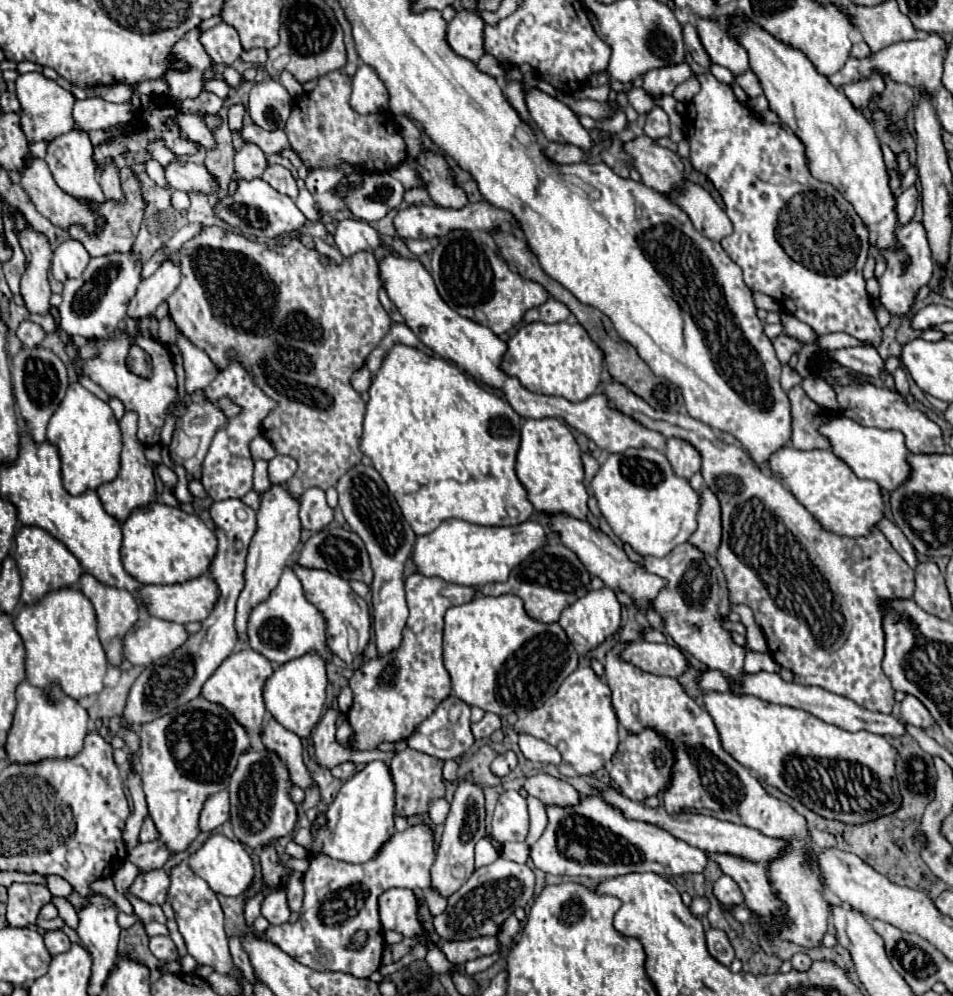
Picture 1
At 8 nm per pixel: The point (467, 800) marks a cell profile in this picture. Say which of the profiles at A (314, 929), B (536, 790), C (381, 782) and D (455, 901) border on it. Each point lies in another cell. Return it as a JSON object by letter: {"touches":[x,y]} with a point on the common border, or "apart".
{"A":{"touches":[431,868]},"B":"apart","C":"apart","D":{"touches":[462,885]}}

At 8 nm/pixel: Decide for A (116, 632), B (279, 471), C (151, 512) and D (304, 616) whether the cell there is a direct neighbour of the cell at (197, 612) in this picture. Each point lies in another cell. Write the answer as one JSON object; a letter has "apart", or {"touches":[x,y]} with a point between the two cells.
{"A":{"touches":[138,602]},"B":"apart","C":{"touches":[175,582]},"D":"apart"}

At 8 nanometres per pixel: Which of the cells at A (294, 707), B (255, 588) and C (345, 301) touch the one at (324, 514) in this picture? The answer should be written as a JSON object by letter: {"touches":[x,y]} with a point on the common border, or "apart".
{"A":"apart","B":{"touches":[298,513]},"C":{"touches":[310,488]}}

